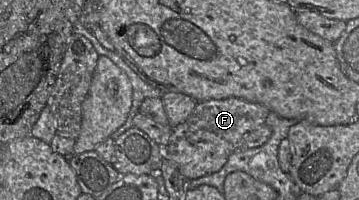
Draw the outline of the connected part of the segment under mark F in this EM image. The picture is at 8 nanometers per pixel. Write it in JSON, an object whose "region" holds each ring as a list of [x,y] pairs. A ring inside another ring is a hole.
{"region":[[[234,97],[198,102],[189,118],[173,127],[169,143],[163,147],[164,157],[175,162],[179,171],[187,180],[217,172],[225,165],[229,156],[241,147],[244,135],[264,124],[269,113],[269,109],[261,104]]]}

